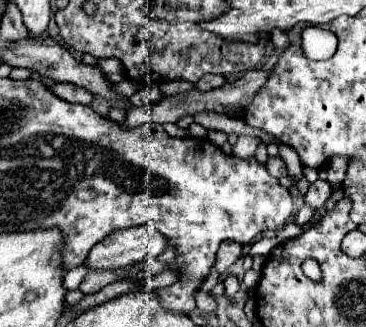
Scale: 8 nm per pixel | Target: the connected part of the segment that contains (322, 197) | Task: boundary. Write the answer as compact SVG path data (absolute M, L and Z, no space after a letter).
M317 180L315 184L309 186L305 194L305 204L315 210L315 208L321 208L329 196L331 196L331 184L325 180Z

